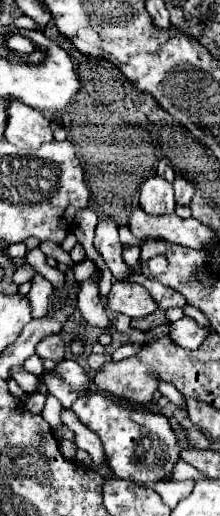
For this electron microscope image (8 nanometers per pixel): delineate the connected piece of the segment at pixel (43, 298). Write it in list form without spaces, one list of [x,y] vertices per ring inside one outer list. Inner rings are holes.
[[[39,272],[33,274],[31,278],[31,290],[29,290],[29,304],[31,304],[31,314],[33,318],[41,318],[49,312],[49,296],[53,292],[53,286],[49,280],[45,280]]]

